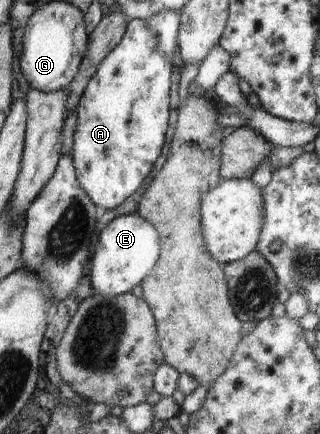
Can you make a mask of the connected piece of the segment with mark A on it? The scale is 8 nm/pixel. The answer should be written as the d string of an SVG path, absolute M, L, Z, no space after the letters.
M134 18L127 24L122 42L100 62L94 76L88 81L75 109L78 121L71 152L79 184L96 202L98 208L112 210L120 206L128 196L132 196L142 186L154 162L158 160L162 146L166 142L172 67L167 54L160 52L159 38L152 32L151 25L147 21Z

